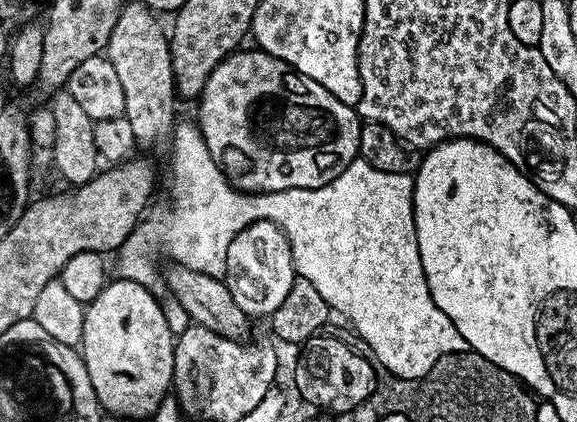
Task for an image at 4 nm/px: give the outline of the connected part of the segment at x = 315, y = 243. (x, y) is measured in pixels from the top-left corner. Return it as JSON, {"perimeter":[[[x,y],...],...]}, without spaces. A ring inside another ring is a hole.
{"perimeter":[[[184,118],[177,119],[173,127],[170,154],[172,185],[168,188],[168,196],[172,201],[168,208],[141,219],[136,231],[125,242],[122,252],[124,261],[119,272],[123,279],[155,285],[158,272],[156,276],[156,268],[144,252],[165,252],[169,261],[185,264],[190,270],[198,270],[202,274],[223,277],[230,242],[246,226],[259,220],[269,220],[284,231],[290,242],[296,275],[306,278],[306,282],[317,288],[333,313],[341,312],[352,323],[353,330],[368,343],[367,351],[374,357],[375,363],[381,369],[384,367],[387,375],[418,381],[432,369],[438,358],[462,350],[466,338],[462,338],[458,330],[449,325],[442,310],[434,306],[434,298],[422,270],[412,209],[411,175],[374,170],[370,162],[358,158],[326,186],[277,192],[242,192],[224,177],[223,170],[214,162],[201,138],[199,127]]]}

